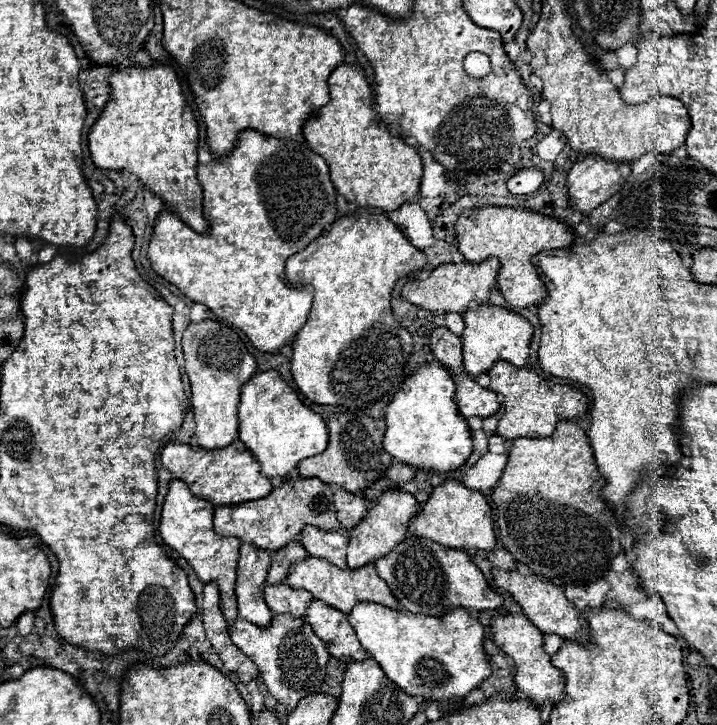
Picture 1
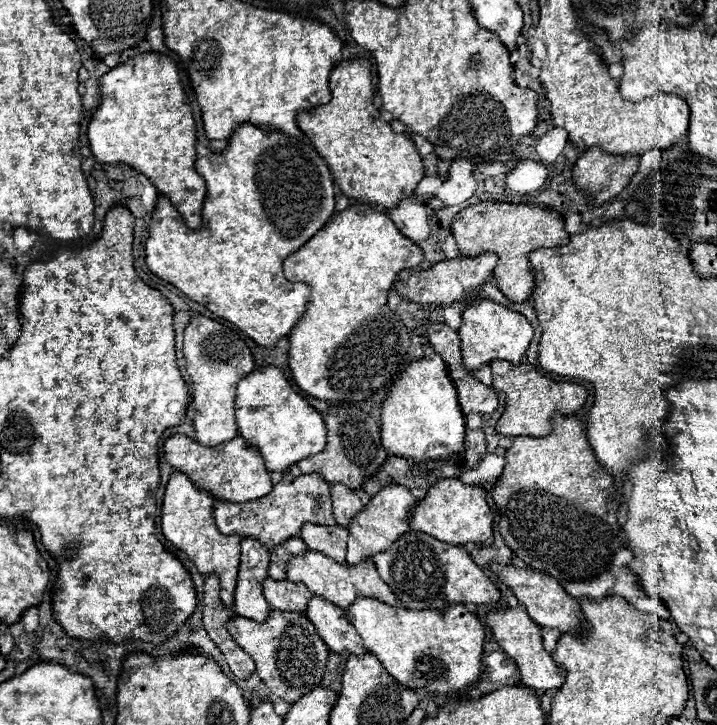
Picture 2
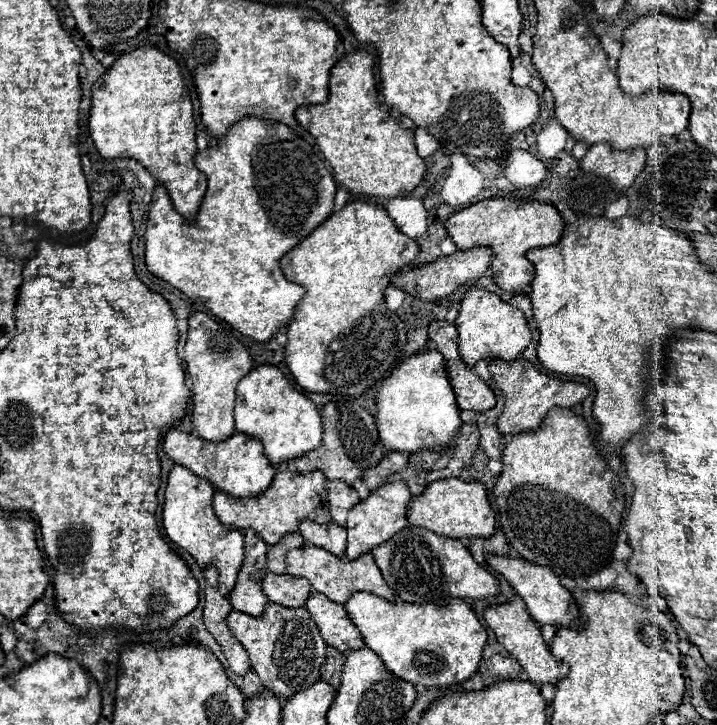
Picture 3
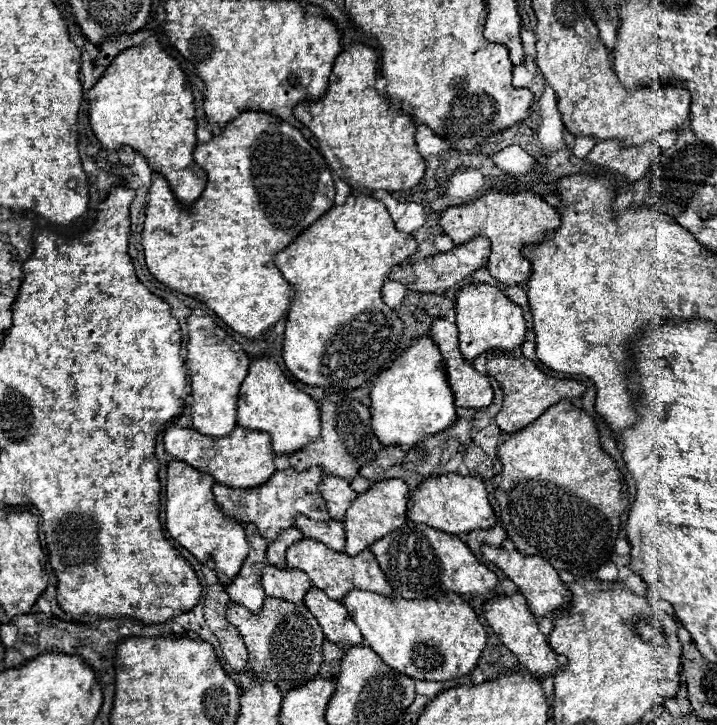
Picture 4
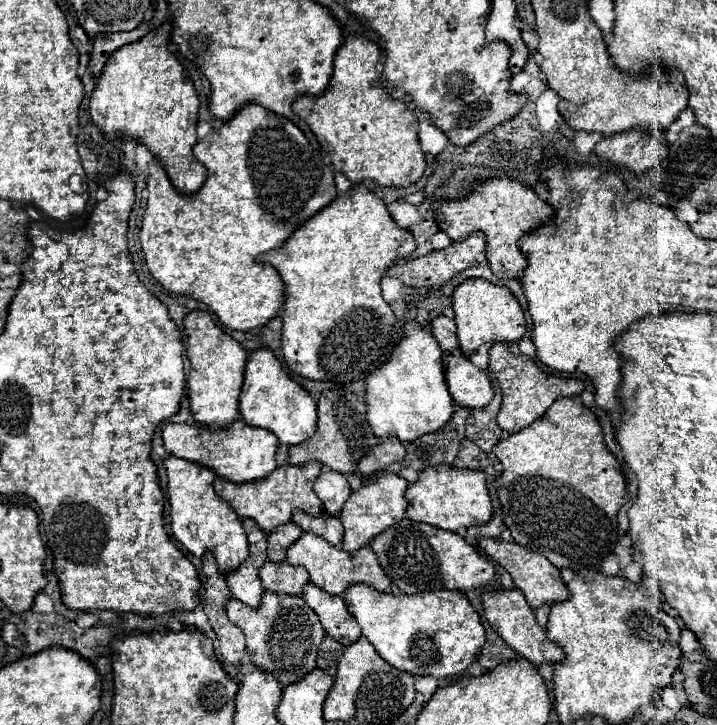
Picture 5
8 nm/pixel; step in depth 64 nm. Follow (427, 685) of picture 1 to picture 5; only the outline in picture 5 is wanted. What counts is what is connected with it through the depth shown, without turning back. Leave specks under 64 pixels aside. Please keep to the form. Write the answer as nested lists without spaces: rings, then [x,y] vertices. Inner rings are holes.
[[[352,584],[350,590],[344,592],[344,602],[350,614],[358,620],[362,628],[362,636],[368,638],[376,652],[394,668],[410,672],[410,674],[430,674],[434,678],[446,678],[464,672],[474,656],[484,646],[484,626],[480,622],[478,612],[458,590],[430,590],[424,594],[386,594],[370,588],[368,584]]]

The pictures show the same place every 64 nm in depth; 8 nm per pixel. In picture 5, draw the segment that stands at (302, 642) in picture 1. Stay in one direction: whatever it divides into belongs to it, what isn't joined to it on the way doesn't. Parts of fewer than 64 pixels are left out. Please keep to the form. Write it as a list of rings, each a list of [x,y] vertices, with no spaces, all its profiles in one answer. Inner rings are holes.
[[[266,590],[258,608],[248,608],[240,600],[230,598],[226,604],[226,614],[238,628],[242,628],[250,662],[274,674],[282,686],[298,682],[304,674],[316,668],[316,652],[324,638],[324,628],[304,598],[268,594]]]

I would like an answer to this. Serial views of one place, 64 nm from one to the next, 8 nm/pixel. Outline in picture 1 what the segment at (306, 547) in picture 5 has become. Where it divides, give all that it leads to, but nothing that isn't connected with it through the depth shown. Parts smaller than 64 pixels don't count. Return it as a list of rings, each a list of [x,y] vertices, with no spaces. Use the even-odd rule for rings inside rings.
[[[308,556],[304,562],[296,562],[296,566],[292,566],[292,570],[288,570],[288,586],[292,588],[302,588],[308,590],[316,600],[322,600],[326,604],[330,604],[332,608],[348,614],[352,610],[352,606],[356,602],[378,602],[382,606],[388,608],[400,608],[396,598],[392,596],[390,588],[386,586],[386,582],[376,574],[374,564],[362,566],[360,570],[348,570],[348,568],[338,568],[332,566],[330,562],[324,562],[324,558],[312,558]]]

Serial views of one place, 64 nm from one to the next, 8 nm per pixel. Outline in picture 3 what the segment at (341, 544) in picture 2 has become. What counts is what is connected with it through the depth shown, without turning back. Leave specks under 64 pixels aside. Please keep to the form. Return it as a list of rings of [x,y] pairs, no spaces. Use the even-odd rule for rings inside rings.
[[[300,522],[298,532],[304,536],[304,540],[308,544],[314,546],[322,546],[324,550],[332,552],[334,556],[340,556],[346,552],[346,528],[330,522],[328,526],[324,524],[316,524],[316,522]]]

